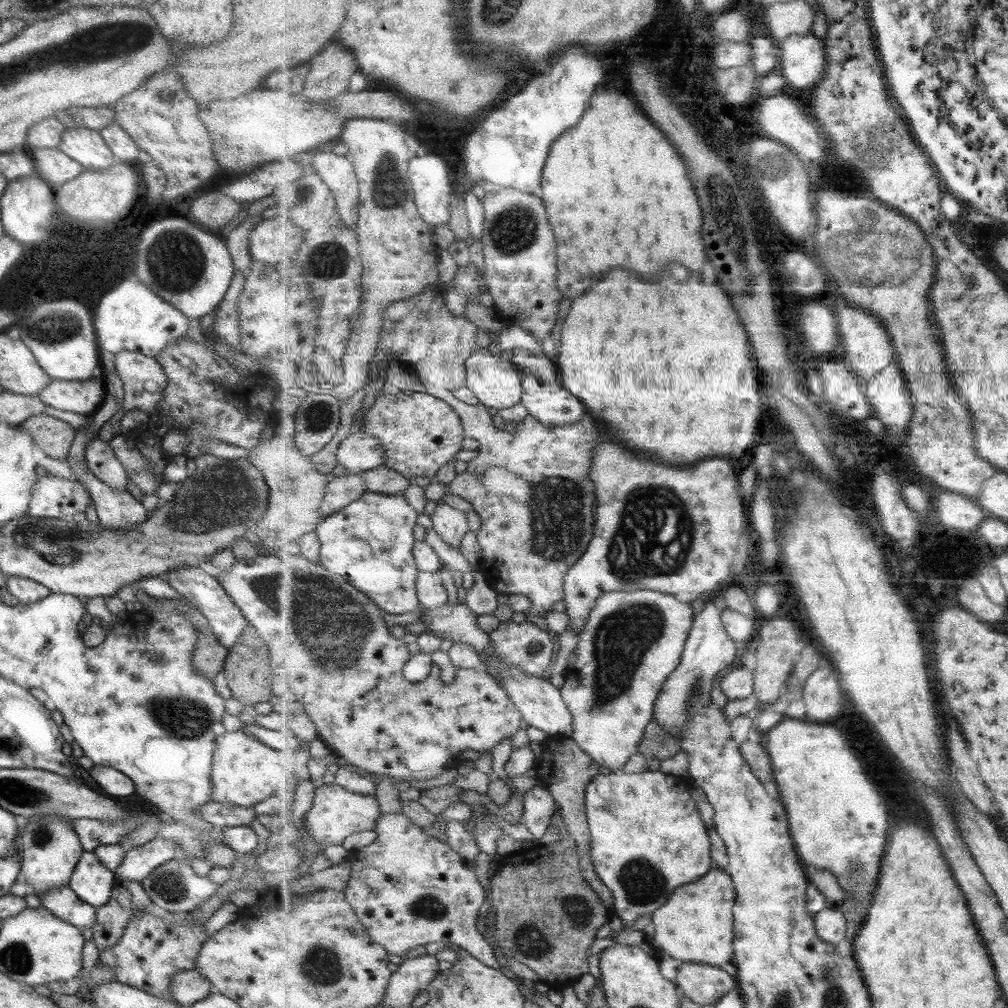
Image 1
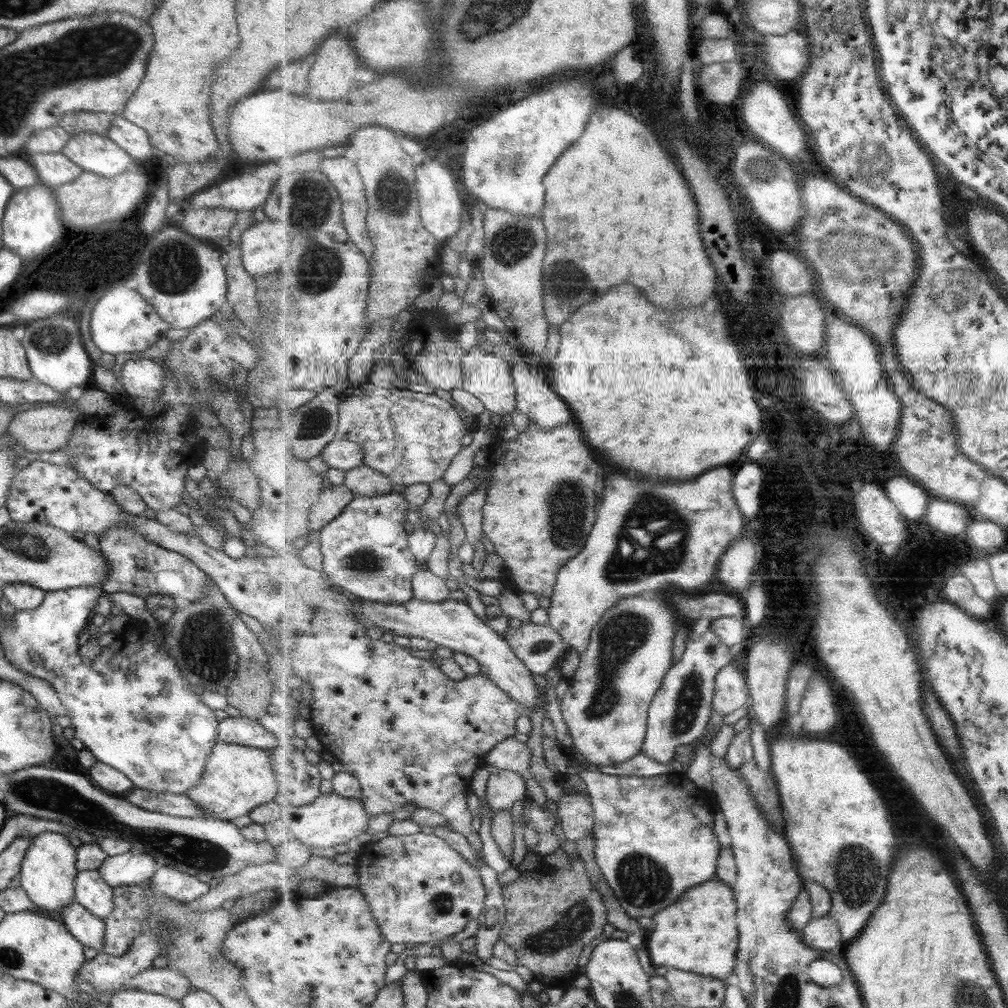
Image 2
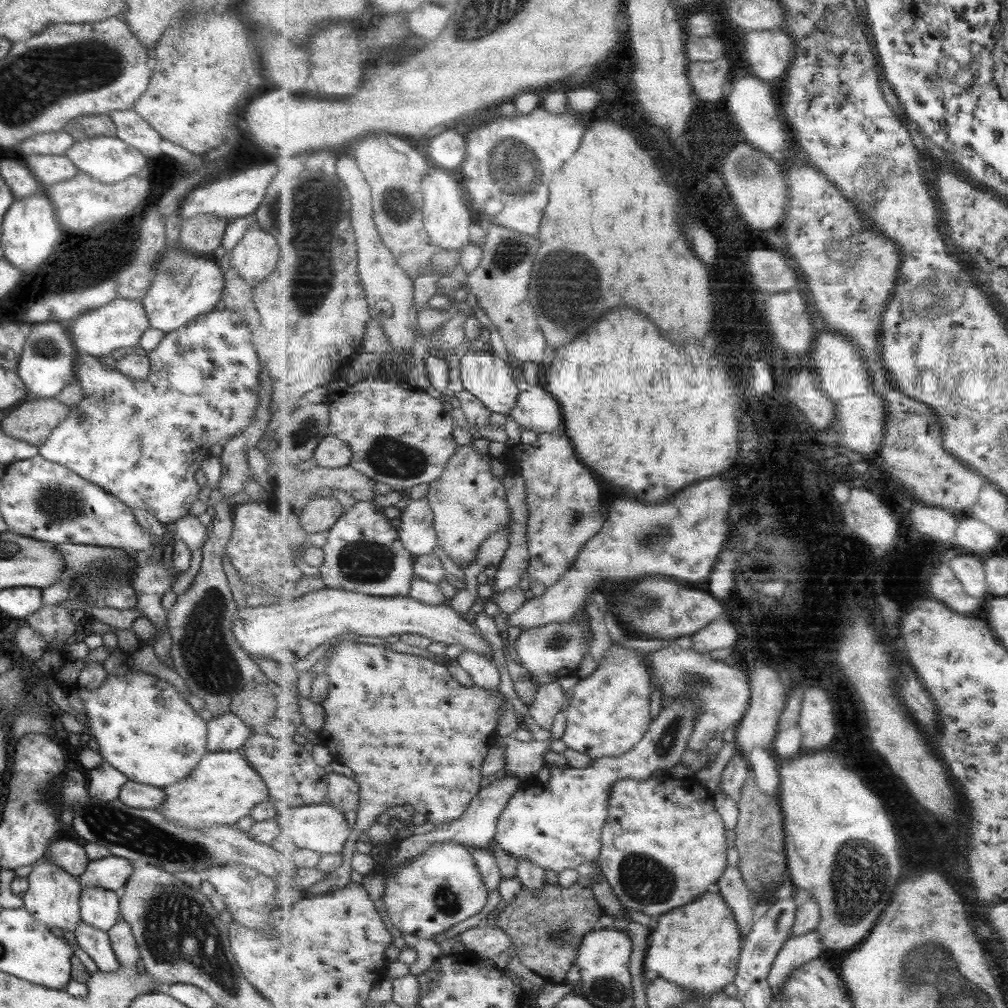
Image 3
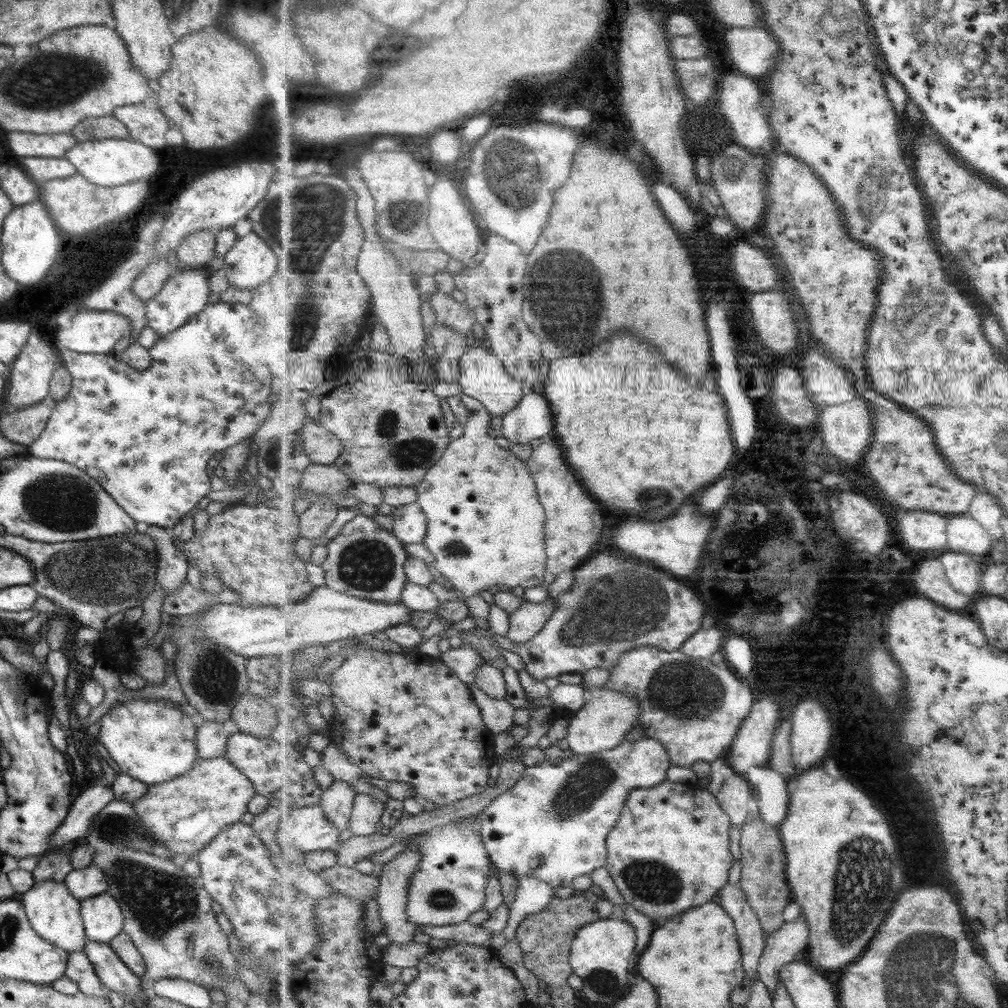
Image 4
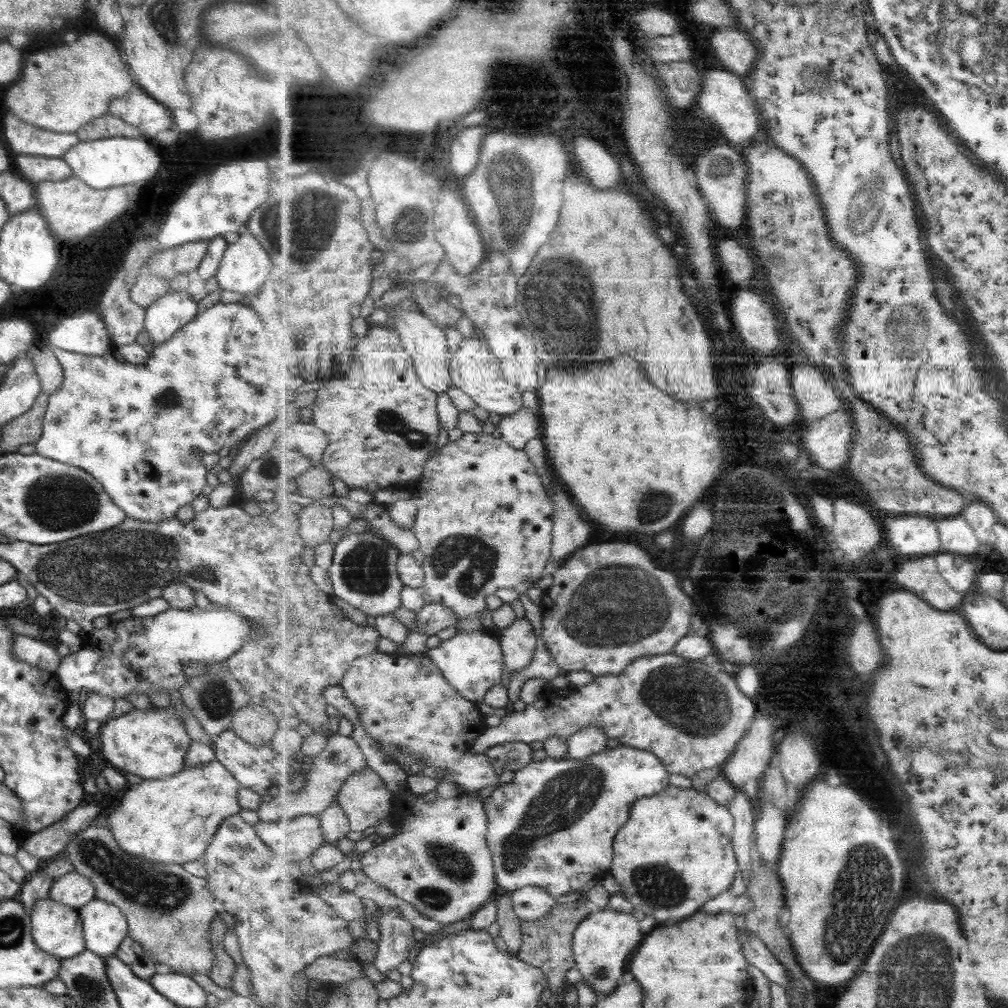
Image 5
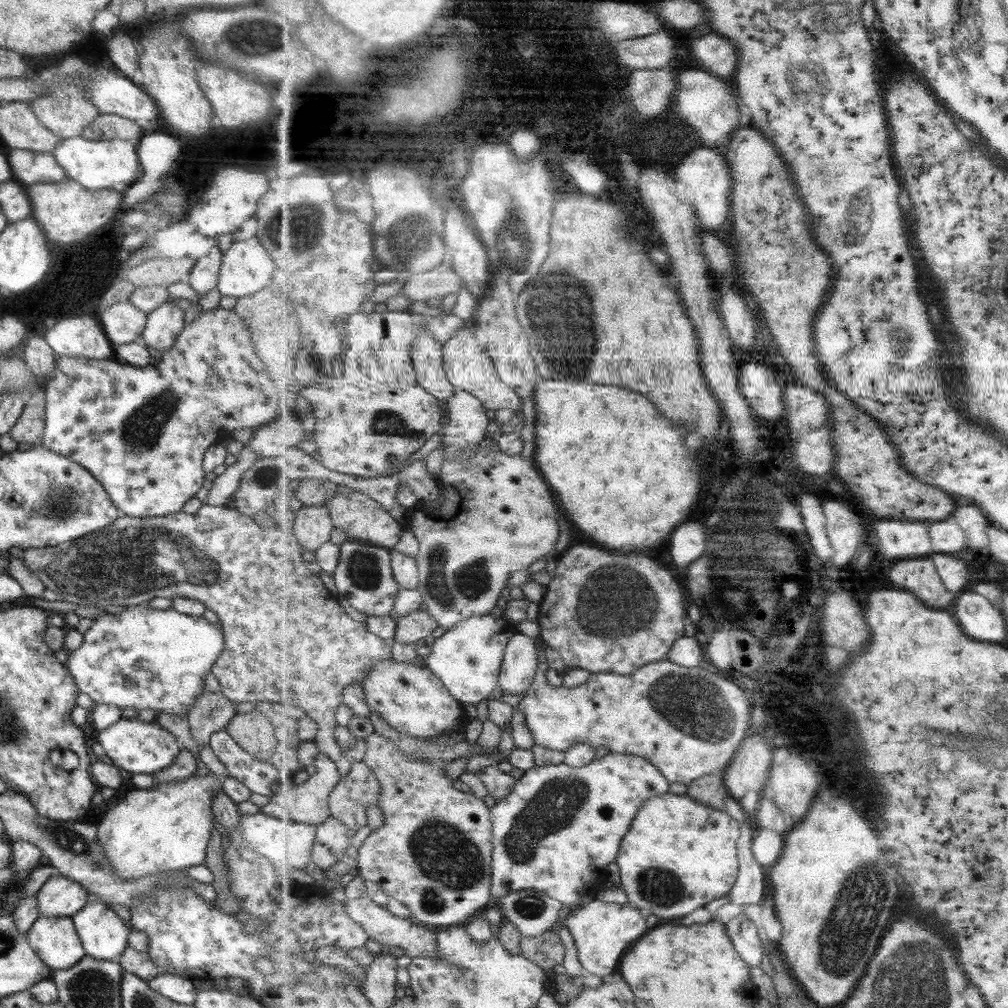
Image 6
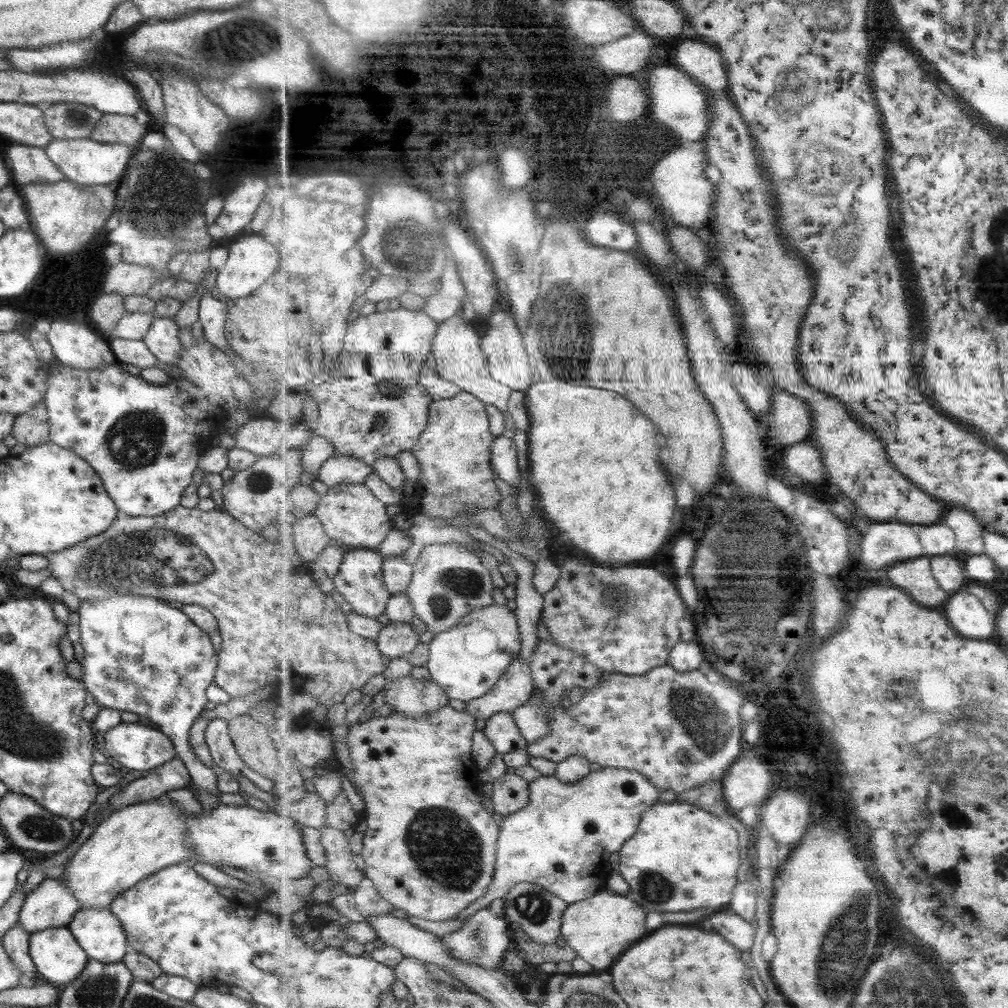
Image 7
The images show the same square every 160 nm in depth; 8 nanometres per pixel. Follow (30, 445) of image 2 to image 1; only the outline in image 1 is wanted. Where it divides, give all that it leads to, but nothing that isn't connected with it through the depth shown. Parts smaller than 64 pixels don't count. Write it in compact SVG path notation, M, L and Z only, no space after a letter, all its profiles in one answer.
M45 413L31 416L16 427L19 431L27 433L32 444L39 446L45 456L54 459L63 459L67 456L76 433L69 424Z

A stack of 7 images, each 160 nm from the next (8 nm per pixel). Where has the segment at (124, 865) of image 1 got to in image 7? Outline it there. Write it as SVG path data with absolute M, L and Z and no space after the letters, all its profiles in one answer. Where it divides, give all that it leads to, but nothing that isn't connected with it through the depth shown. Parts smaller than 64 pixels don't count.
M43 879L23 900L16 924L27 934L47 928L65 927L79 905L58 879Z

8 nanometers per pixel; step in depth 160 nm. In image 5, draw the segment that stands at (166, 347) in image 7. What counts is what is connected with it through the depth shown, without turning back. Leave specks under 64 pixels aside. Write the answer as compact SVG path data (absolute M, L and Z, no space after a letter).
M169 290L145 309L144 329L154 346L167 342L197 314L197 302L185 290Z

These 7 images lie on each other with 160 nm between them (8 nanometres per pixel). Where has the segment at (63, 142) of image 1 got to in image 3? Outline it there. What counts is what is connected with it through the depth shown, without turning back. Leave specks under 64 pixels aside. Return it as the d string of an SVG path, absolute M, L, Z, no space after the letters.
M95 136L87 140L75 140L63 154L70 160L81 173L102 182L103 184L115 184L125 178L137 175L147 164L147 157L139 150L119 140L116 136Z

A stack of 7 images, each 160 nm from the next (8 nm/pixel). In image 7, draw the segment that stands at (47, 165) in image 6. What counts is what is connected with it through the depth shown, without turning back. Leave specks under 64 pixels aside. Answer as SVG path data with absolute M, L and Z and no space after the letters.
M9 146L3 156L5 168L9 170L13 182L29 184L29 182L57 182L63 180L63 173L44 153L44 149L36 146Z

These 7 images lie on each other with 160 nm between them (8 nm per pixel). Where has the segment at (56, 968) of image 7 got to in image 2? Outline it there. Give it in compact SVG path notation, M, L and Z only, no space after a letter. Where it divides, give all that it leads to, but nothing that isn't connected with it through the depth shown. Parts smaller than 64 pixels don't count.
M42 833L31 838L31 845L25 851L23 863L19 870L19 887L33 903L33 910L44 914L60 912L74 902L73 886L77 869L75 869L75 850L66 836L56 833Z

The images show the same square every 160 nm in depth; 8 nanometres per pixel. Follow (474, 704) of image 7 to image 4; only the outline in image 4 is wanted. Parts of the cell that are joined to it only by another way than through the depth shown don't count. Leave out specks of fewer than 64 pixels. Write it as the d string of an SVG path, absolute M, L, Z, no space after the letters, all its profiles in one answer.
M550 596L543 603L537 604L523 599L521 606L510 614L510 629L506 637L517 644L529 642L537 633L542 632L556 606L556 598Z

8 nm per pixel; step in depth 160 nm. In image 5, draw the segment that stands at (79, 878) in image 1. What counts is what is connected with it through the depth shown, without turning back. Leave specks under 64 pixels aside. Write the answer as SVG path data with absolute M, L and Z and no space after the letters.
M96 899L76 911L82 924L84 947L103 959L114 956L119 943L129 934L122 912Z

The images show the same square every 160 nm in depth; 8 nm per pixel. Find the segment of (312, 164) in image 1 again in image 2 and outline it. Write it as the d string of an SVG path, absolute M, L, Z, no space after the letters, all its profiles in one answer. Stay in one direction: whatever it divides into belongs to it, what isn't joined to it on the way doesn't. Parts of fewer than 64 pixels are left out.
M327 158L321 163L322 171L342 196L343 218L347 232L368 260L372 260L375 245L367 230L370 204L360 170L357 170L357 166L347 158Z

